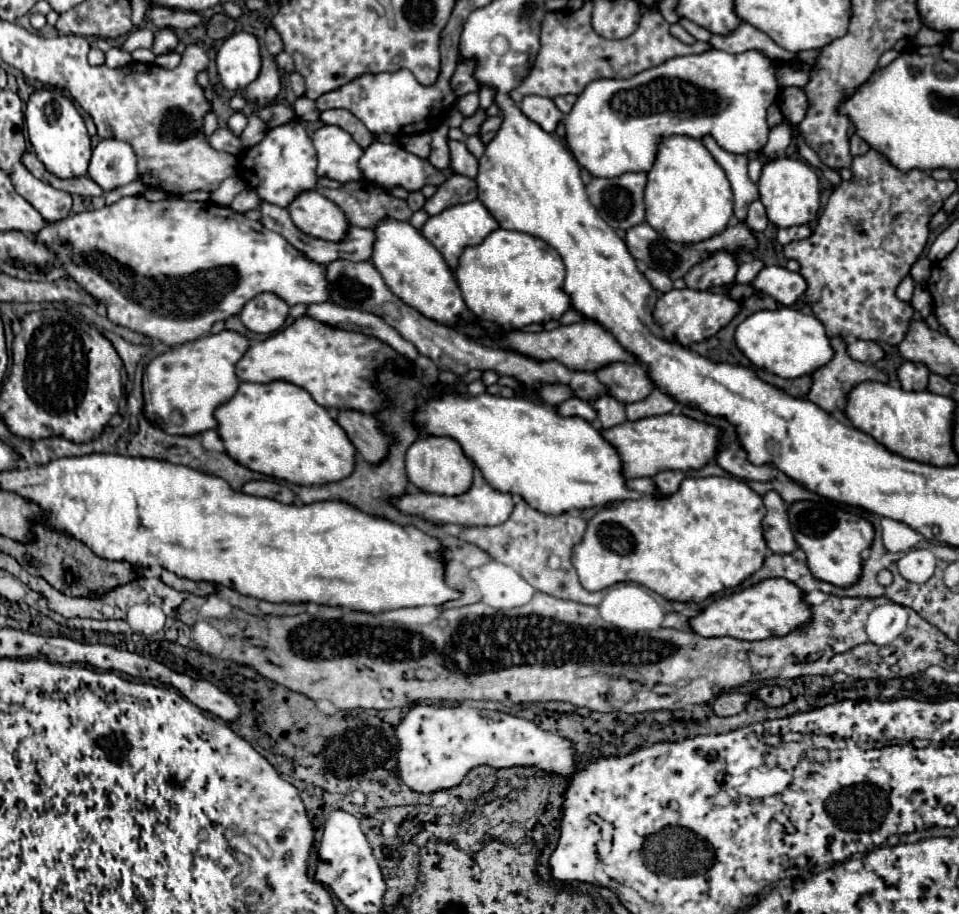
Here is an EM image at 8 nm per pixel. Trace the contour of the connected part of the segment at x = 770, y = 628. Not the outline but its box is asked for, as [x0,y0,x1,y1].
[689,578,811,640]

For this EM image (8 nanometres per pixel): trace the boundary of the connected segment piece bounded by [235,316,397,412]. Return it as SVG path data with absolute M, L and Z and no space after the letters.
M301 316L275 336L251 344L243 358L237 362L235 370L241 382L287 380L295 386L301 386L323 408L353 408L375 412L385 402L377 388L371 384L369 376L379 364L385 364L393 356L397 354L391 346L371 336L339 330L311 316Z

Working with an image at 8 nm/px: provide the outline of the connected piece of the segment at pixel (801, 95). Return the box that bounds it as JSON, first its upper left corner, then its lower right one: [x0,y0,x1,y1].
[779,88,809,126]

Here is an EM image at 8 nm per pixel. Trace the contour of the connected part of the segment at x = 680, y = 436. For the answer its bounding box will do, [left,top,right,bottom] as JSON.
[601,416,719,480]

